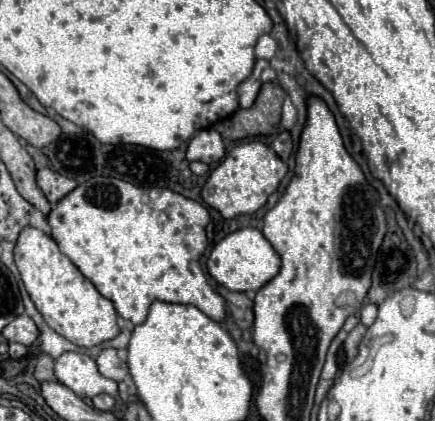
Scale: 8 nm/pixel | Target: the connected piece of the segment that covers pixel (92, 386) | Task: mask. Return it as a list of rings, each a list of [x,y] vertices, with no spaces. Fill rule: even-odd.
[[[68,352],[62,354],[56,360],[54,366],[54,374],[56,378],[66,384],[76,396],[80,398],[94,398],[96,394],[118,394],[118,386],[114,380],[104,378],[98,368],[96,362],[80,352]]]

